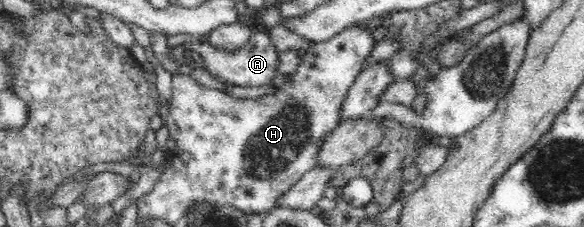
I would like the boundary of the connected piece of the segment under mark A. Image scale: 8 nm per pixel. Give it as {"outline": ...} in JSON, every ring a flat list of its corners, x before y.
{"outline":[[254,31,249,43,236,52,228,52,221,48,214,48,205,40,191,41,178,48,175,53,181,57,182,52,196,52,204,58,206,70,218,81,226,85,246,87,259,87,269,85,279,75,279,52,276,51,270,35,265,31]]}

